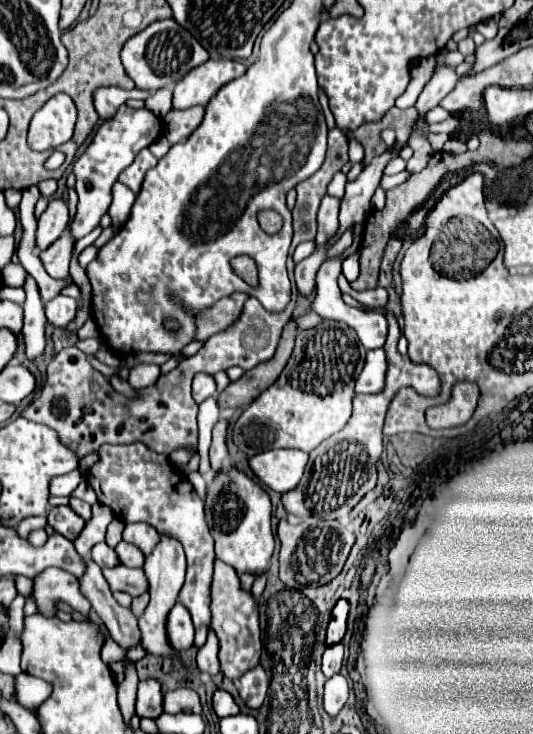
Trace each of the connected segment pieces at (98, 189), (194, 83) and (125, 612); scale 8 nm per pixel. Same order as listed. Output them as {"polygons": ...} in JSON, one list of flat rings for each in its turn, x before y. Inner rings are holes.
{"polygons":[[[127,104,117,108,117,114,109,120,103,120,85,148,85,152,73,162,73,174,77,178,75,190,79,196,77,204,77,214,71,226,71,234,79,240,85,234,89,234,95,226,99,226,101,216,109,210,111,206,111,188,119,176,133,160,135,156,147,148,151,142,155,142,163,134,163,122,155,114,151,114,147,108,131,108]],[[207,60,205,64,189,70,175,86,175,94,173,94,173,108,181,110,181,108,191,108,191,106,205,106,217,92,221,86,225,86,227,82,239,78,241,74,245,72,245,66,241,62,235,62,235,60]],[[87,560,87,570,83,574,81,592,89,598,93,610,103,620,109,636,127,652,133,646,141,644,141,632,137,626,137,618,129,608,123,608,117,604,117,600,111,596,109,584,101,574,101,568]]]}

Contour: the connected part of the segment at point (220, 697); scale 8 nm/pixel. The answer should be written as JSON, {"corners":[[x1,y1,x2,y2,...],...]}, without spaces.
{"corners":[[215,690,213,694,213,710,219,718,225,718,225,716,235,716,239,714,239,706,235,704,233,696,225,690]]}

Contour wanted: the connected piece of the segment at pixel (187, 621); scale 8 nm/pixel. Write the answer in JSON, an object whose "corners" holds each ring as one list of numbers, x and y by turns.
{"corners":[[177,602,173,610,169,612,169,620,165,628,167,628,169,644,173,646,173,650,187,650,193,646,193,634,195,634,193,622,187,608,181,606,181,602]]}

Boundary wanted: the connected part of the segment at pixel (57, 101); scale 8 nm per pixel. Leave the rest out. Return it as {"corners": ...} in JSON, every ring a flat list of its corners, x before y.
{"corners":[[55,94,33,116,29,126,29,146,33,150,55,150,71,138,77,110,67,94]]}

